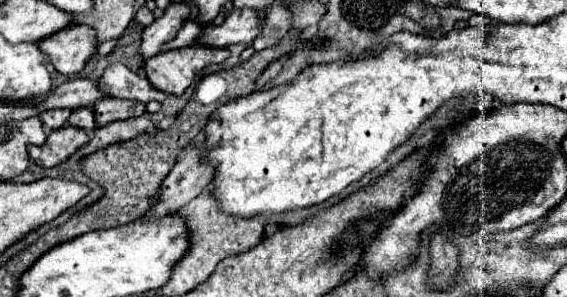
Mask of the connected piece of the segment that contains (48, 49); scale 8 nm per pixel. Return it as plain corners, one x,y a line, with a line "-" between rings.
73,25
65,27
47,39
41,39
37,47
51,59
53,67
59,73
71,75
79,73
87,59
95,53
97,39
95,29
87,25

